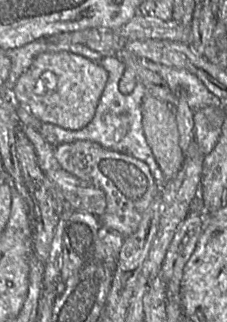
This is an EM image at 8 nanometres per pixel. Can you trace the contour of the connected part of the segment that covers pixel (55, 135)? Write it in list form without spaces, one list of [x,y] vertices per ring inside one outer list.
[[[104,57],[97,63],[108,72],[109,76],[92,121],[79,130],[69,130],[53,124],[43,124],[37,132],[52,146],[87,140],[99,144],[104,149],[132,156],[147,164],[156,183],[163,183],[164,180],[159,165],[143,131],[142,101],[146,94],[144,85],[139,81],[135,84],[132,92],[122,94],[119,90],[119,82],[126,70],[126,65],[115,57]]]

